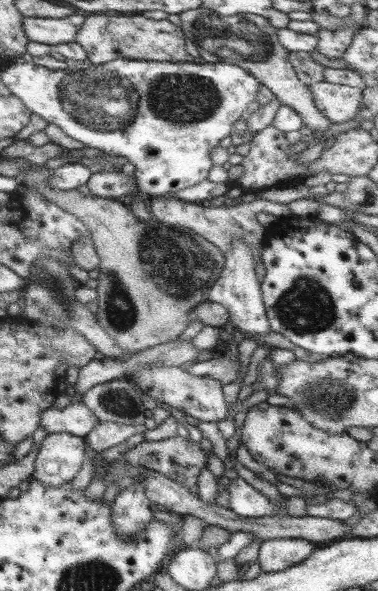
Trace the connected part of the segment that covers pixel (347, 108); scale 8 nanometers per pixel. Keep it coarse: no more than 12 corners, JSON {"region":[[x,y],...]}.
{"region":[[322,81],[308,86],[330,124],[353,119],[361,91]]}

